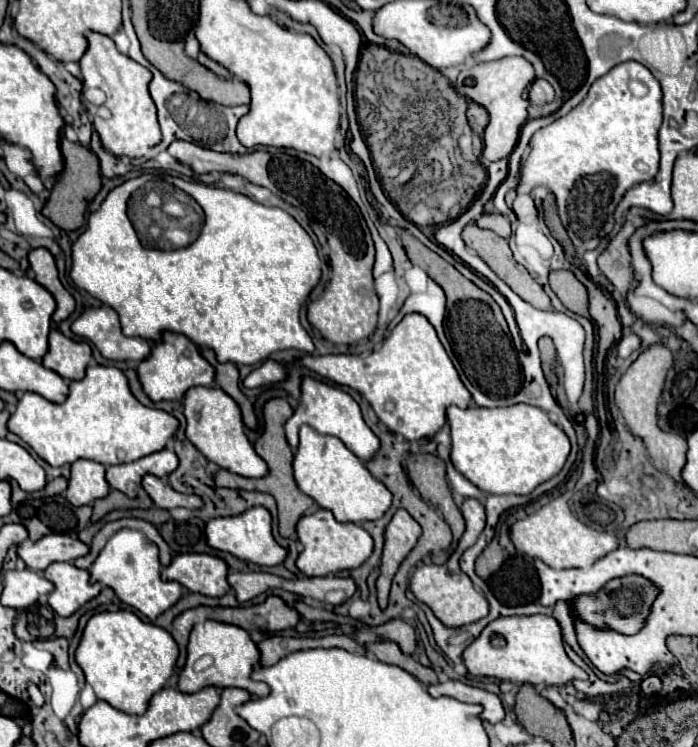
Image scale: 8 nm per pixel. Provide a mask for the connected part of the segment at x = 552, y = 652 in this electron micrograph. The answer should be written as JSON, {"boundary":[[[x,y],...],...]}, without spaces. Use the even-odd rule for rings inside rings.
{"boundary":[[[513,615],[499,617],[491,621],[481,635],[463,651],[463,663],[471,675],[497,677],[513,683],[531,683],[547,687],[563,687],[575,679],[587,679],[587,673],[577,667],[565,653],[561,625],[555,617],[547,615]],[[491,633],[501,633],[505,637],[505,647],[491,647]]]}

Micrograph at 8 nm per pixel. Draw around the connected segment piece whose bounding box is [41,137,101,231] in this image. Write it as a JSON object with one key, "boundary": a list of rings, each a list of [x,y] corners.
{"boundary":[[[61,137],[59,141],[59,149],[61,149],[61,155],[65,159],[65,165],[63,165],[63,171],[55,177],[55,183],[53,183],[53,189],[51,189],[51,195],[43,207],[43,215],[49,217],[59,229],[65,229],[65,231],[75,231],[83,225],[83,213],[85,213],[85,207],[87,203],[97,195],[97,191],[101,189],[101,175],[99,175],[99,161],[95,157],[93,151],[89,151],[87,147],[79,145],[79,143],[73,143],[65,137]]]}

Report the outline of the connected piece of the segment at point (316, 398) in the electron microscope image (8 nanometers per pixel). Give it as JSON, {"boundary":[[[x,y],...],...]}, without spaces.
{"boundary":[[[303,377],[301,379],[301,399],[299,405],[295,407],[291,419],[285,423],[285,431],[287,431],[287,441],[289,445],[295,449],[297,447],[297,433],[301,425],[309,425],[315,431],[323,433],[323,435],[335,435],[339,437],[345,447],[349,451],[353,451],[361,461],[367,461],[375,455],[375,451],[379,449],[379,439],[375,437],[375,433],[365,425],[363,417],[361,417],[361,409],[355,403],[355,399],[341,391],[339,387],[331,387],[329,383],[317,381],[313,377]]]}

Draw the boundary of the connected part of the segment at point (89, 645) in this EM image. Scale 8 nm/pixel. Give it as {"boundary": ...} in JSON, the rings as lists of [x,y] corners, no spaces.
{"boundary":[[[103,611],[87,621],[75,651],[75,661],[97,699],[107,701],[119,711],[143,715],[151,695],[167,685],[177,655],[179,649],[165,629],[143,623],[131,611]]]}

